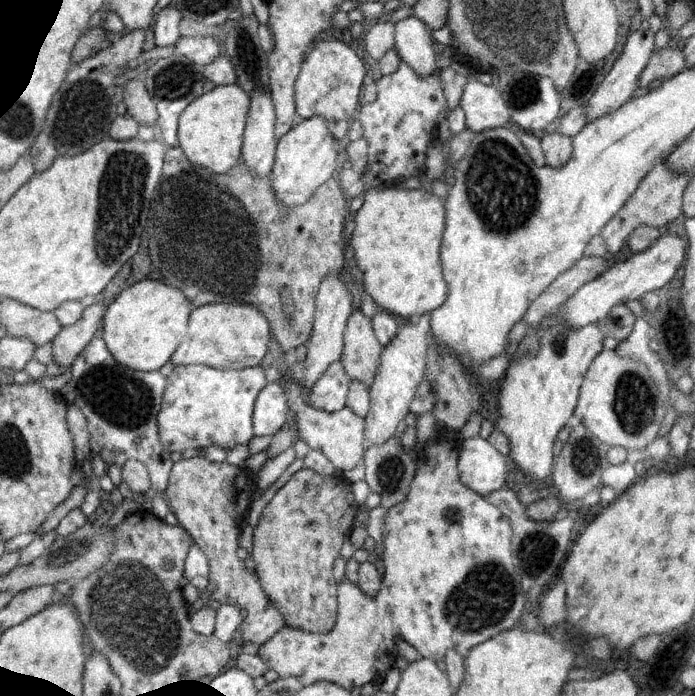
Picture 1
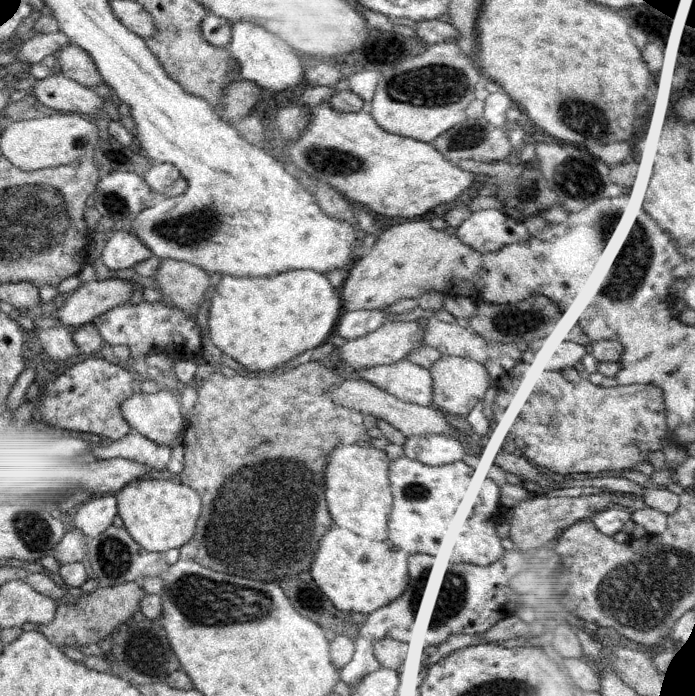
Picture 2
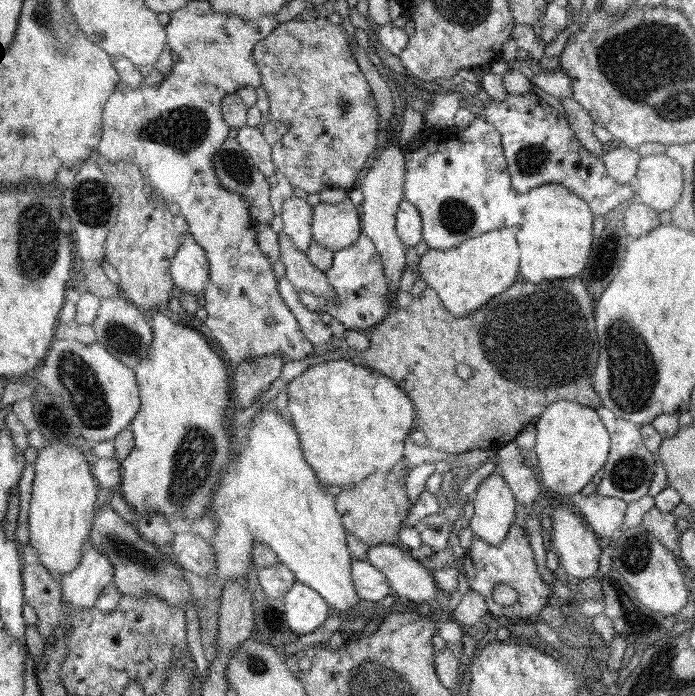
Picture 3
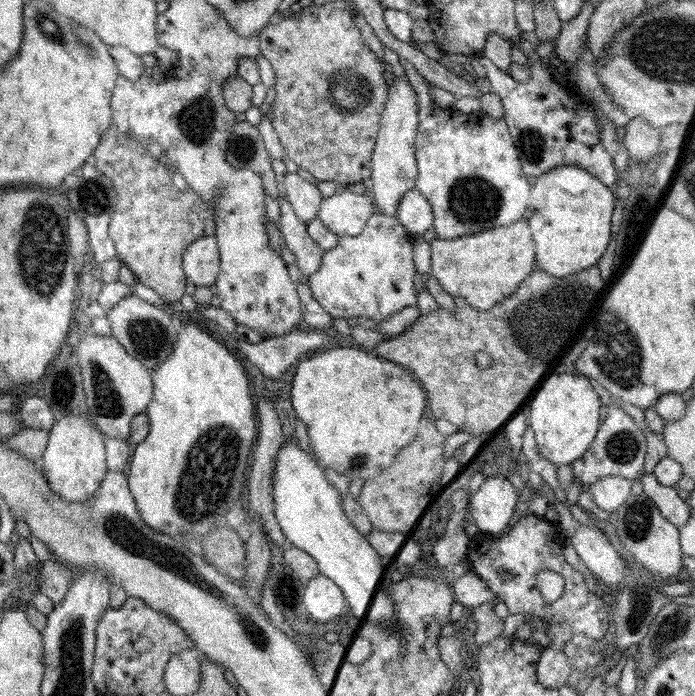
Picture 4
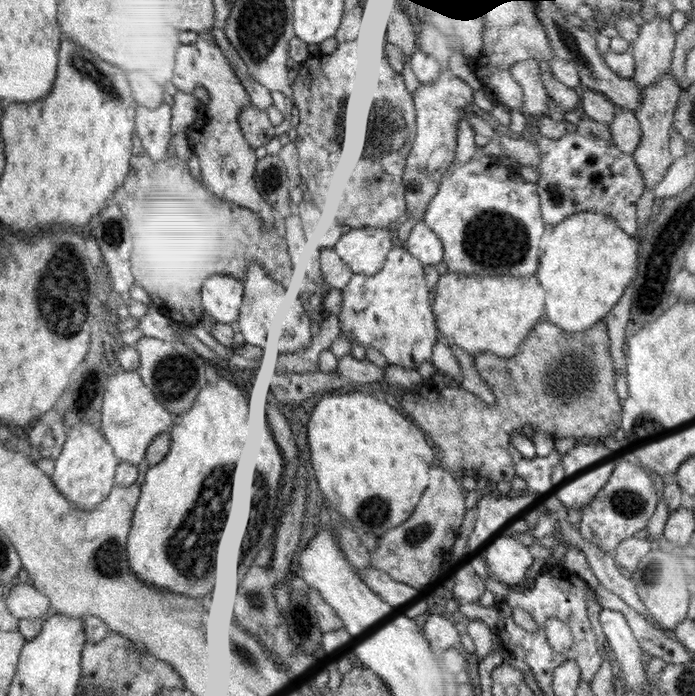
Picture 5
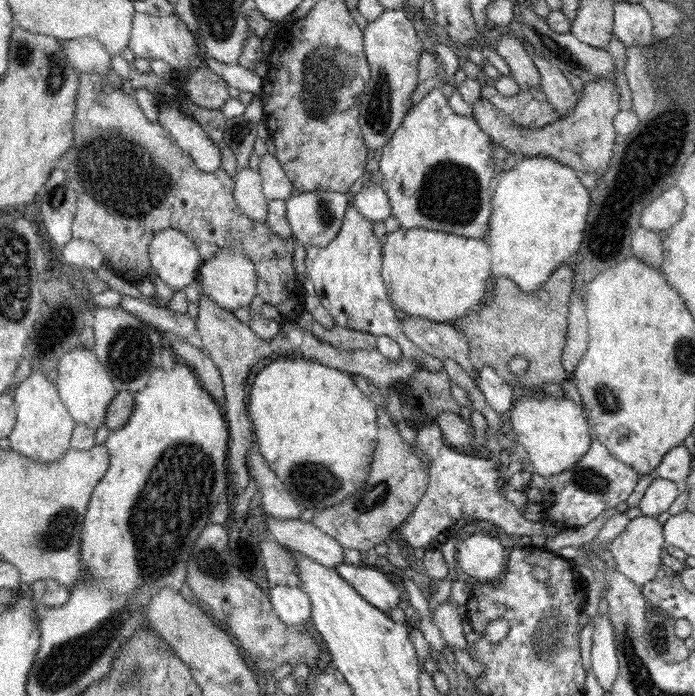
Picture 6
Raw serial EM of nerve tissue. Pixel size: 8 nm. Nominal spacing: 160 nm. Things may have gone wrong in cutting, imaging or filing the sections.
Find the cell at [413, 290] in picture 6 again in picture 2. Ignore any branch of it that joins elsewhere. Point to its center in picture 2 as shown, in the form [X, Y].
[358, 495]

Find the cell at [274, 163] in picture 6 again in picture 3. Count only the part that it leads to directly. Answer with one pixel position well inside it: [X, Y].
[297, 214]

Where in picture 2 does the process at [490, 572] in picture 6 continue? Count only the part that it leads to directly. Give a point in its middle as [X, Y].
[158, 418]

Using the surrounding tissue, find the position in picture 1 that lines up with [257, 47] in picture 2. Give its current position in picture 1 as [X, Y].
[678, 243]

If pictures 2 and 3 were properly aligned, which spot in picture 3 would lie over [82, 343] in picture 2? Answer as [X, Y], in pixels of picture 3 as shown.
[454, 583]

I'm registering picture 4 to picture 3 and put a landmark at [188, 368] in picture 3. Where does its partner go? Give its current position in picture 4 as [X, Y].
[197, 357]

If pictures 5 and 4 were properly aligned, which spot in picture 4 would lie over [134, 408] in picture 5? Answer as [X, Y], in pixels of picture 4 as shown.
[120, 380]

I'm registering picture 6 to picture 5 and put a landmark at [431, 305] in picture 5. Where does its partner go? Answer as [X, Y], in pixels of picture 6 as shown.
[381, 265]

